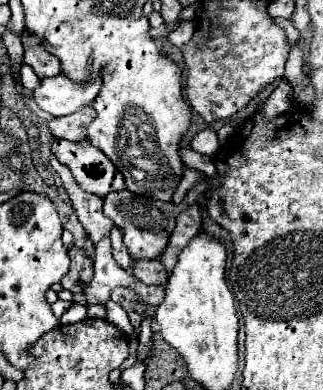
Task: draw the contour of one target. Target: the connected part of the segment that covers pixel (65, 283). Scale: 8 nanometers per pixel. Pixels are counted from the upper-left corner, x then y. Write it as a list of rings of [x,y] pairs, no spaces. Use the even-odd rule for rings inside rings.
[[[71,248],[69,256],[71,256],[71,268],[61,278],[61,286],[65,290],[57,294],[61,300],[73,300],[73,294],[81,292],[91,282],[91,276],[93,276],[93,260],[81,248]]]

